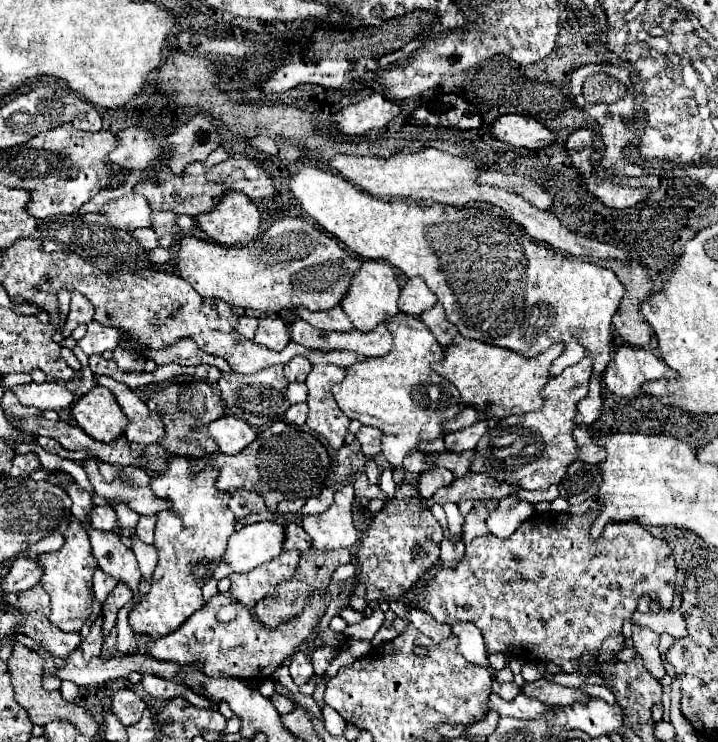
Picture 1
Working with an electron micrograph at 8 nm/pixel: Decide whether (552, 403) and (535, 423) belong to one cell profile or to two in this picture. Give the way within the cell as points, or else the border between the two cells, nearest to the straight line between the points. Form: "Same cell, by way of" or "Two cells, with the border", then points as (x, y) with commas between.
Same cell, by way of (548, 424)

